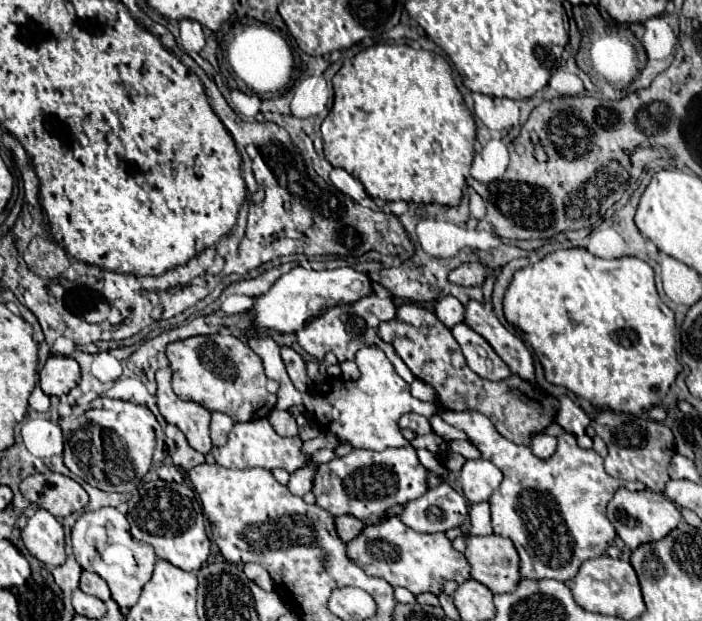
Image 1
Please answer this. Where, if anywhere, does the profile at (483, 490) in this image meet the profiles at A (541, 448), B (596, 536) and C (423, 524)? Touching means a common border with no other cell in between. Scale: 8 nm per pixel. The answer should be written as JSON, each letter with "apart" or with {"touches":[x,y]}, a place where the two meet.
{"A":"apart","B":{"touches":[502,475]},"C":{"touches":[464,496]}}

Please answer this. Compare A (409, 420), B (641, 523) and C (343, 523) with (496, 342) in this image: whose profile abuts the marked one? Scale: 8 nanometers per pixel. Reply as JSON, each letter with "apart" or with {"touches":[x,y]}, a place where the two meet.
{"A":"apart","B":"apart","C":"apart"}

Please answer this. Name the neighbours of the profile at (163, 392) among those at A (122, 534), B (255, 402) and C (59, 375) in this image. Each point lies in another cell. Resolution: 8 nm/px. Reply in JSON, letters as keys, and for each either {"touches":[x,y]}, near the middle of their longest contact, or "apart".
{"A":"apart","B":{"touches":[181,398]},"C":"apart"}

